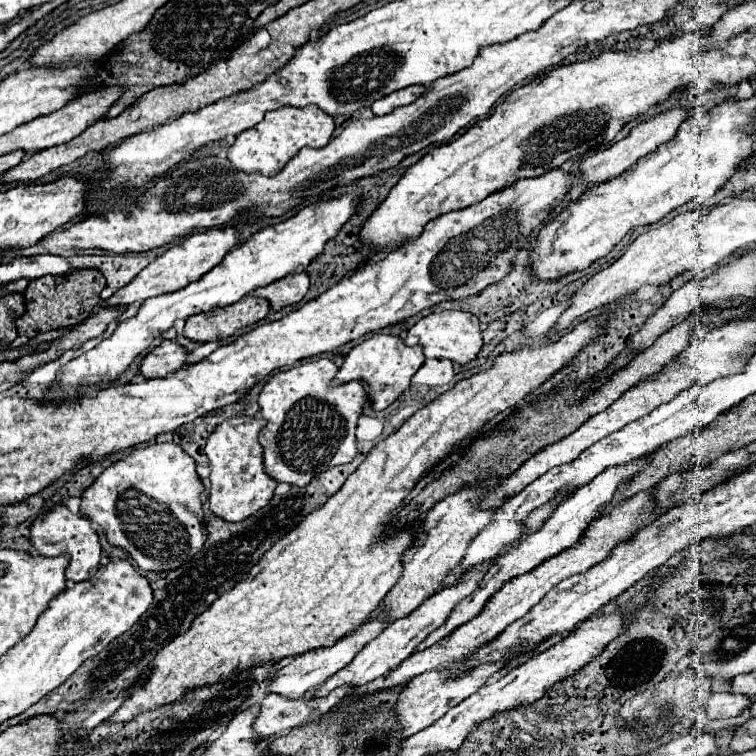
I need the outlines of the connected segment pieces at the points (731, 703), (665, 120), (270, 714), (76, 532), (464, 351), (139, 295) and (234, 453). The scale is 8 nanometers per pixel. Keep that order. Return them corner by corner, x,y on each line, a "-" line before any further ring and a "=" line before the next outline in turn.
711,692
711,696
707,698
705,712
707,712
707,718
709,720
715,720
715,718
731,718
731,716
737,716
749,704
751,704
751,698
747,698
747,696
729,694
729,692
723,692
723,694
=
677,106
677,108
665,110
665,112
661,112
661,114
655,114
655,116
647,118
647,120
639,122
637,126
633,126
631,132
627,134
627,138
611,144
611,146
605,148
605,150
595,152
593,156
587,156
587,158
583,160
583,164
581,164
581,168
579,168
581,174
585,176
585,182
589,182
589,184
591,184
591,182
601,184
601,182
607,182
607,180
623,174
623,172
625,172
627,168
631,168
641,156
653,152
659,144
671,140
671,138
677,134
677,130
679,130
681,120
687,118
687,114
689,114
689,110
687,110
685,106
=
339,686
335,688
331,694
323,696
323,698
285,698
285,696
277,696
277,694
269,694
263,702
261,702
261,714
255,720
255,732
261,738
285,732
287,728
295,728
303,722
315,720
321,714
325,714
327,710
331,710
333,706
337,706
347,694
351,692
351,686
=
55,504
45,516
37,516
29,528
31,544
41,556
61,556
67,554
69,566
65,570
67,580
73,582
83,582
89,580
97,570
99,570
99,560
101,560
101,546
97,540
97,532
93,530
91,522
81,516
69,512
63,504
=
443,310
443,312
433,312
433,314
421,318
409,330
405,344
407,346
421,344
427,358
449,358
453,362
467,364
469,360
477,358
477,354
483,346
483,338
481,338
481,328
479,328
477,316
473,316
471,312
461,312
461,310
=
235,226
211,228
211,230
205,230
205,232
191,234
183,242
171,246
163,256
155,258
147,268
143,268
143,272
139,272
139,276
135,276
135,280
131,280
131,284
119,288
119,292
115,292
103,304
105,306
121,306
121,304
127,306
127,304
133,304
133,302
143,302
151,296
181,290
181,288
185,288
185,284
195,282
199,276
203,276
205,272
215,268
223,260
223,256
237,246
237,242
239,242
239,230
=
237,416
219,424
205,446
205,454
211,464
211,494
209,508
213,514
227,522
241,522
247,516
255,514
273,498
277,482
267,476
263,466
263,448
257,442
261,428
265,426
263,418

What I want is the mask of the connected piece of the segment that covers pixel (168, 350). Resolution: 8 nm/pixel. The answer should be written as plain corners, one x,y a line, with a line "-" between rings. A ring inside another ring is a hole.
163,340
141,362
141,374
145,378
163,378
181,370
187,362
187,350
175,340

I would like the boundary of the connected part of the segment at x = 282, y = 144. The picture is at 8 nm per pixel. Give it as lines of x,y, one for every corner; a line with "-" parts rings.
281,106
277,110
271,110
265,114
263,122
259,126
253,126
245,132
241,132
233,146
229,146
227,158
231,160
233,168
247,172
247,174
263,174
273,176
273,172
281,170
301,148
321,148
325,146
335,130
335,122
331,116
327,116
317,106
305,106
305,108
293,108
293,106

